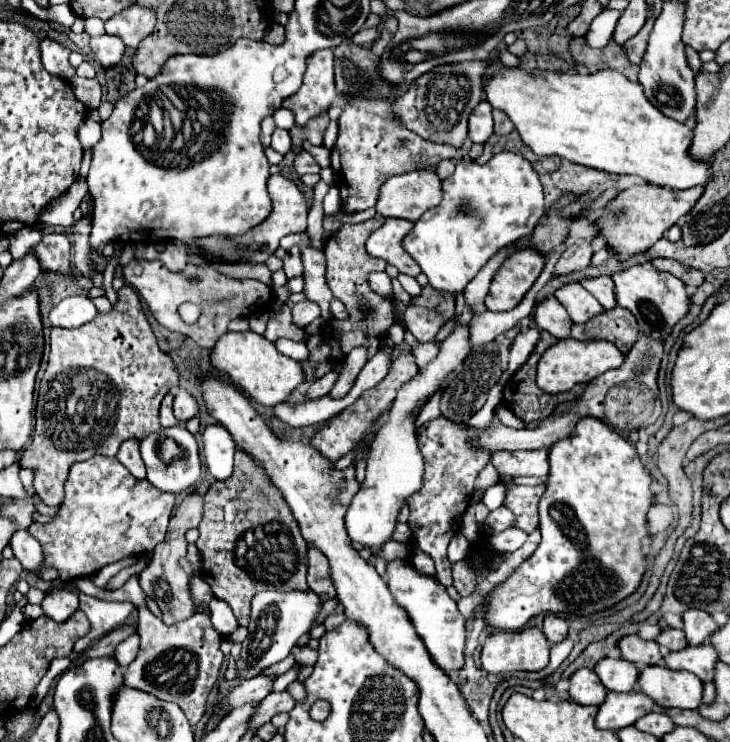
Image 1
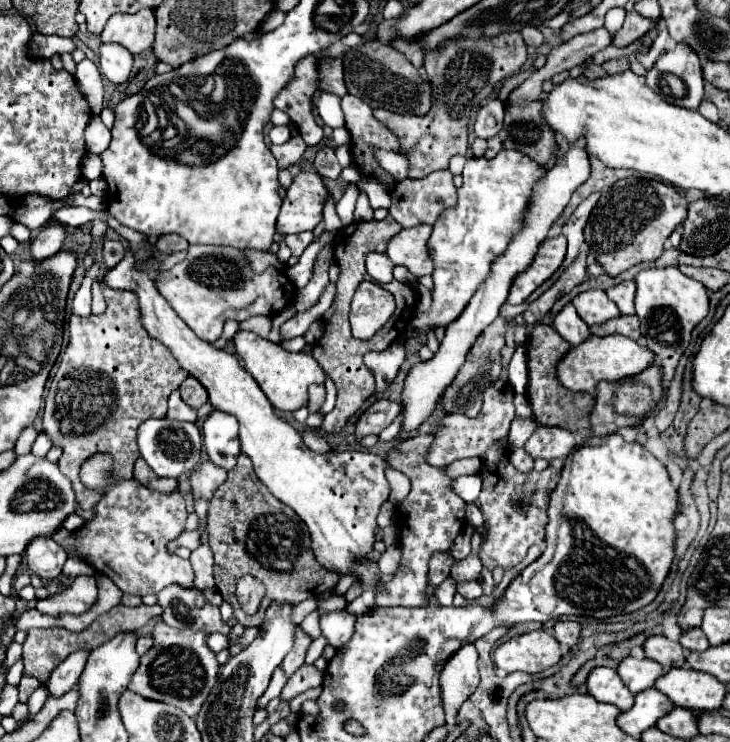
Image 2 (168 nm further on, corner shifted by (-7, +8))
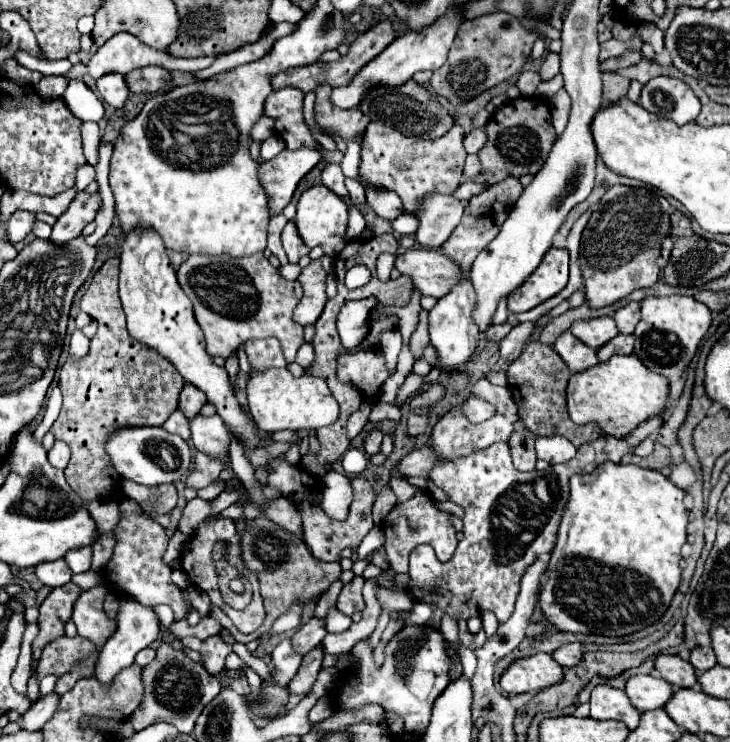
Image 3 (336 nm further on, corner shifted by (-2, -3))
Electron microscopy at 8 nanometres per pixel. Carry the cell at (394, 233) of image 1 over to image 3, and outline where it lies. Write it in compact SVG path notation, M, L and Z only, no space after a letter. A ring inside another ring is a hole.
M408 249L404 255L398 255L396 269L402 275L412 277L414 285L420 287L422 295L432 295L436 299L448 295L448 291L464 275L452 259L436 249Z

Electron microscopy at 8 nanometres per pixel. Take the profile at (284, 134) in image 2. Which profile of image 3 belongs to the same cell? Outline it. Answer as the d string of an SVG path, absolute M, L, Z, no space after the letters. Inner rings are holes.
M272 135L272 137L268 137L266 141L262 141L260 153L262 153L262 159L268 161L268 159L276 157L282 149L284 149L284 141L282 141L278 135Z

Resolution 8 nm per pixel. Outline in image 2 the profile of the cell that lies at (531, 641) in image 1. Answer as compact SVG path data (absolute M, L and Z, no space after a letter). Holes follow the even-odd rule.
M533 630L527 634L517 634L507 642L499 644L493 652L495 666L505 672L541 672L561 658L561 648L545 630Z

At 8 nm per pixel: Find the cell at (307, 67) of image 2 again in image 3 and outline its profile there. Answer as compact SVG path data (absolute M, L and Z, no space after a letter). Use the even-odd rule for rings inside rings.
M284 87L268 95L264 113L274 121L274 131L286 143L286 149L316 147L318 143L310 135L302 117L304 93L294 87Z

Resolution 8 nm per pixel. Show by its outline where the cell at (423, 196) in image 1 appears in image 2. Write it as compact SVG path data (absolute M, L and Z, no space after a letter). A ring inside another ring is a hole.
M439 170L433 172L425 178L405 178L399 184L395 184L391 188L391 216L403 226L403 228L411 228L417 226L421 222L433 224L435 218L447 208L453 206L457 202L457 194L455 194L455 184L453 184L453 174L449 170Z

